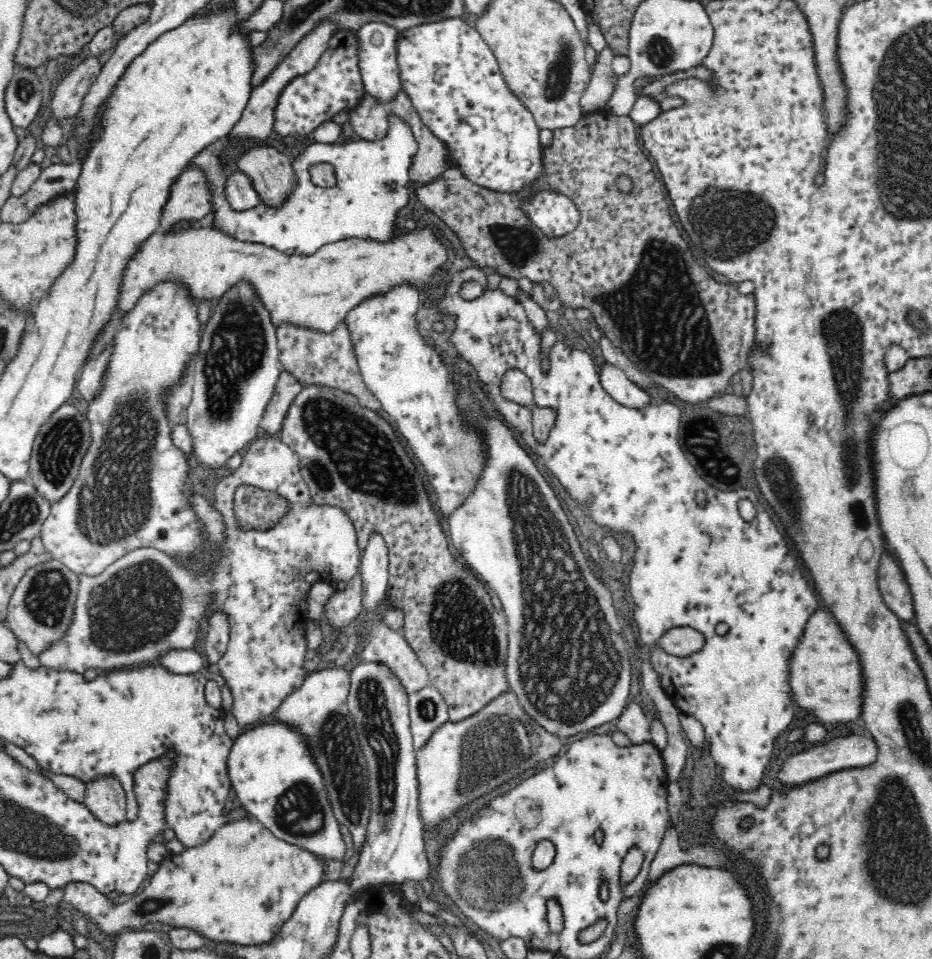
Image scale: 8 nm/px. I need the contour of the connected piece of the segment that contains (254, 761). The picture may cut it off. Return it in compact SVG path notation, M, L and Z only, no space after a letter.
M273 723L245 731L233 739L226 760L226 776L231 783L231 790L234 790L241 804L239 810L255 817L259 824L271 830L278 838L313 851L323 861L330 858L344 860L346 845L342 842L338 821L326 798L326 792L322 790L322 778L318 778L314 762L310 754L306 754L306 746L298 742L298 736L298 733L290 732L286 725Z

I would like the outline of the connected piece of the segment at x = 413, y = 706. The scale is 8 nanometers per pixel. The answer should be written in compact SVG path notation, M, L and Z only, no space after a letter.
M431 685L407 694L407 706L411 744L418 751L428 742L434 730L449 722L448 710L440 691Z

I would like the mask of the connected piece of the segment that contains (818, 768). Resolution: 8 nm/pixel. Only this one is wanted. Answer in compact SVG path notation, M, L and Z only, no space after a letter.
M850 736L850 738L838 738L838 740L832 740L824 746L818 746L810 752L802 752L798 756L792 756L784 762L784 768L782 768L782 782L784 784L794 784L794 786L806 786L808 782L816 782L820 780L822 776L828 776L832 772L838 772L838 770L850 769L866 769L870 765L875 763L878 758L879 748L877 742L873 738L866 738L864 736Z

